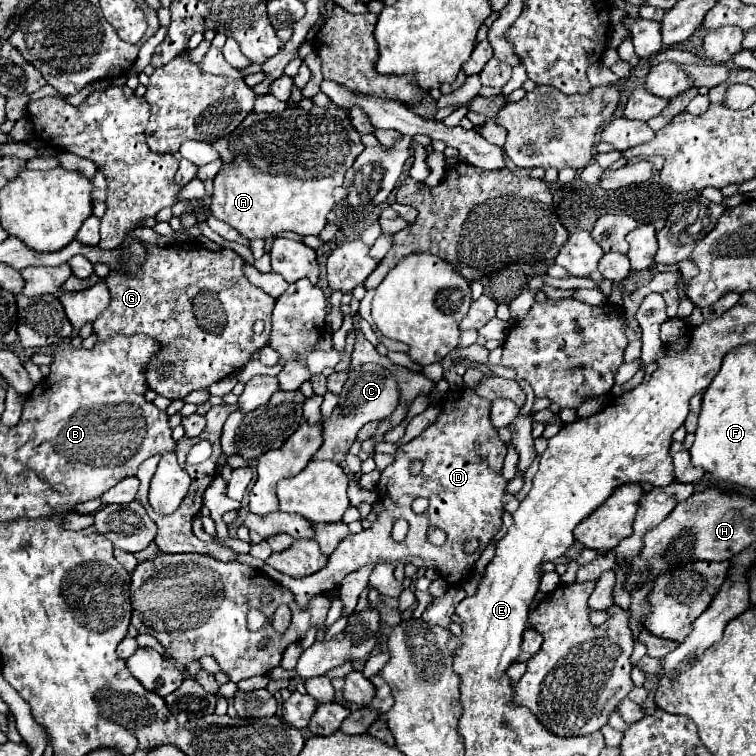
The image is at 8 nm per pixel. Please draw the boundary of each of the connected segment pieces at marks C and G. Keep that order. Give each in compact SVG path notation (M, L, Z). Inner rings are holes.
M359 365L349 371L349 379L345 381L343 391L339 393L339 403L333 409L331 417L323 419L323 445L315 453L315 459L331 459L335 463L341 463L349 447L355 443L355 437L359 429L371 421L383 421L389 417L399 403L399 387L395 385L395 379L391 373L387 373L381 365Z
M173 243L173 245L165 245L165 247L157 247L157 245L145 245L147 249L147 259L145 259L145 265L141 267L141 271L133 277L129 275L123 275L119 271L111 271L105 279L107 287L109 287L109 293L111 293L111 301L109 301L109 307L95 319L93 323L93 329L99 337L99 341L105 341L107 337L115 337L119 333L125 333L125 335L135 335L135 333L145 333L149 337L157 337L157 341L163 345L163 349L153 357L153 361L149 363L149 369L147 369L147 383L153 391L157 391L159 395L167 397L167 399L183 399L185 395L189 395L191 391L199 391L199 389L207 389L209 385L221 381L223 377L229 377L233 373L237 373L247 361L249 357L255 353L255 347L263 347L267 341L269 341L269 333L271 333L271 313L273 313L273 305L275 305L275 299L271 295L267 295L263 289L251 285L247 281L247 277L243 275L243 259L233 251L233 249L221 249L221 251L209 251L205 249L201 243ZM261 319L265 321L265 331L261 335L255 335L253 333L253 323Z

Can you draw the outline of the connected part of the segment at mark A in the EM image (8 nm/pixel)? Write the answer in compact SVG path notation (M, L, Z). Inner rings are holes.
M337 105L327 109L313 107L301 115L269 115L251 113L235 129L229 141L229 149L235 153L231 165L223 165L213 179L211 213L215 219L229 223L247 239L267 239L281 231L293 231L297 235L319 235L325 227L325 217L333 209L333 189L343 183L345 171L353 165L355 157L365 149L361 135L351 125L349 113Z

